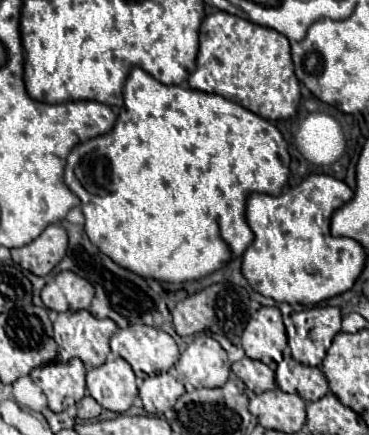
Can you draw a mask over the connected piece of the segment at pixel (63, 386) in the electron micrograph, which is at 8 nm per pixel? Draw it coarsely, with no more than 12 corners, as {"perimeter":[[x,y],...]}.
{"perimeter":[[77,358],[39,366],[31,380],[53,412],[85,396]]}

